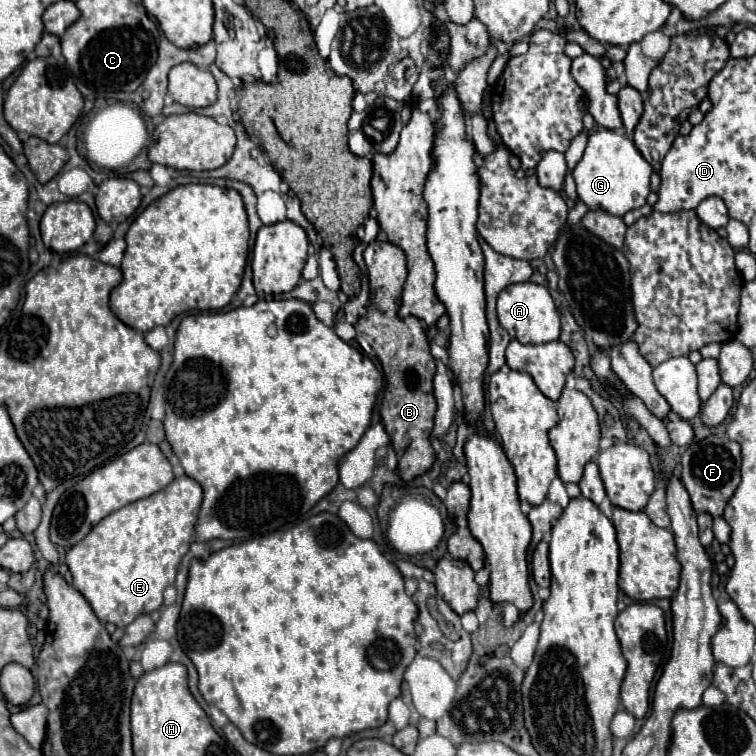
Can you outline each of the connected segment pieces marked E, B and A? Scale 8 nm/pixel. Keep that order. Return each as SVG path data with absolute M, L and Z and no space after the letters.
M187 475L173 479L163 491L107 515L83 541L69 549L65 563L73 575L73 587L89 601L101 623L115 623L117 627L125 629L137 615L153 613L163 605L163 591L167 585L175 583L177 565L193 541L201 497L203 489L195 479Z
M371 241L363 257L369 269L371 301L367 305L367 313L355 326L355 339L364 354L373 354L381 361L381 367L385 371L387 395L383 397L381 419L397 451L399 475L403 481L411 481L429 471L435 461L435 451L429 441L435 415L435 359L429 351L429 340L422 322L415 317L401 319L397 315L401 307L403 283L407 277L405 253L389 241Z
M525 281L525 283L513 283L509 287L505 287L499 293L497 299L497 317L503 329L507 329L507 333L511 335L511 339L517 339L521 343L549 343L559 339L559 315L555 309L555 303L547 291L547 287L537 285L533 281Z

